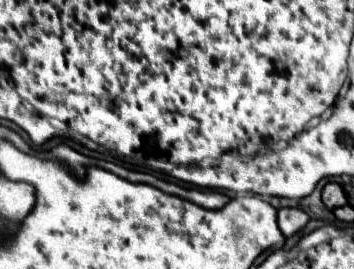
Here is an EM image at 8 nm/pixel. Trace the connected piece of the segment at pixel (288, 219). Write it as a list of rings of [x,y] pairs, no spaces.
[[[282,208],[278,210],[278,228],[282,230],[282,234],[286,238],[294,236],[296,232],[300,232],[306,222],[308,222],[308,214],[302,212],[302,210],[296,210],[296,208]]]

